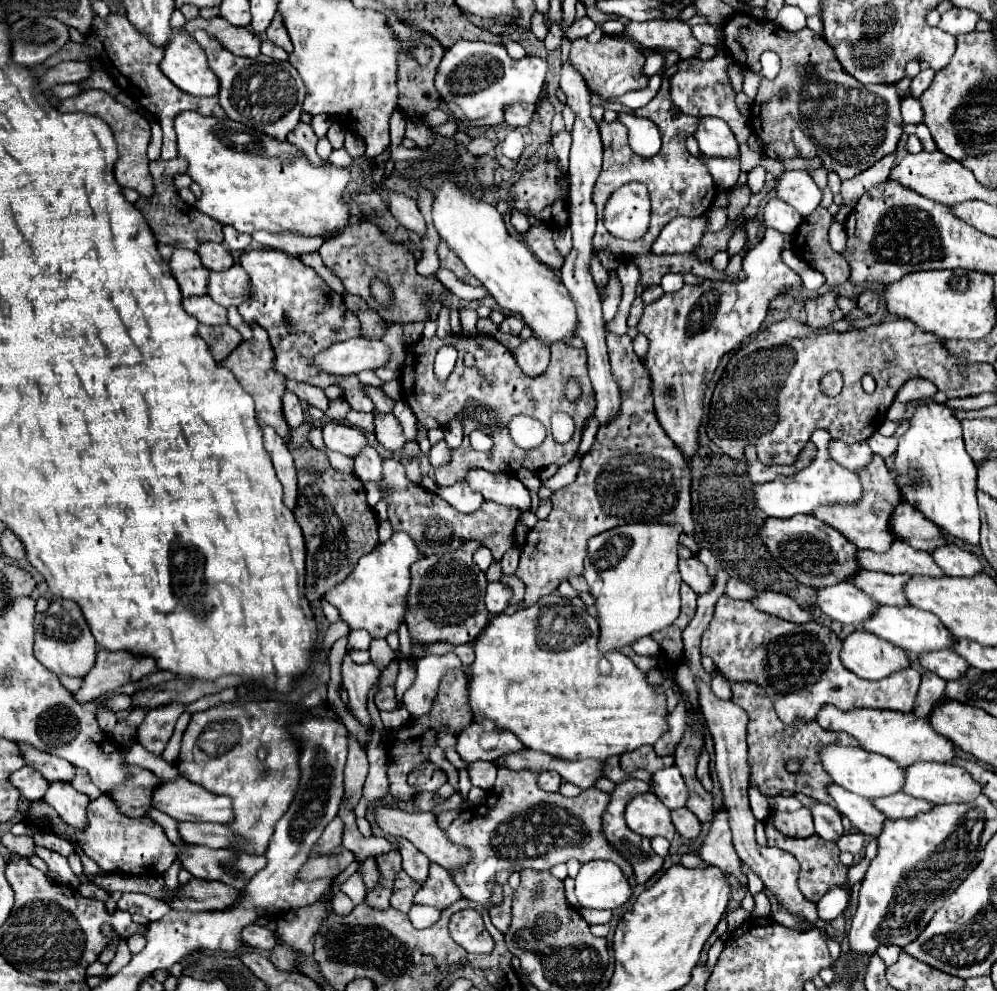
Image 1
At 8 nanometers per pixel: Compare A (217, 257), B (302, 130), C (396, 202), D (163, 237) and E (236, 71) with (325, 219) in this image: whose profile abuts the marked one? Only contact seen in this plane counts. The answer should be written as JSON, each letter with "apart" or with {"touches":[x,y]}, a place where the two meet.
{"A":"apart","B":{"touches":[304,153]},"C":"apart","D":{"touches":[207,215]},"E":{"touches":[256,128]}}

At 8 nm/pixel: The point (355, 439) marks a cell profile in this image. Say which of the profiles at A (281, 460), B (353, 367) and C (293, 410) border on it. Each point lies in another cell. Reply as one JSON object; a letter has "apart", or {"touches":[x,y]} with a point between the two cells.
{"A":"apart","B":"apart","C":"apart"}

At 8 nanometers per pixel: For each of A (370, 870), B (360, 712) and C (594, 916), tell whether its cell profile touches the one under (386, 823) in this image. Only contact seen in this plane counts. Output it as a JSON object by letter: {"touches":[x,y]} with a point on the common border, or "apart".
{"A":"apart","B":"apart","C":"apart"}

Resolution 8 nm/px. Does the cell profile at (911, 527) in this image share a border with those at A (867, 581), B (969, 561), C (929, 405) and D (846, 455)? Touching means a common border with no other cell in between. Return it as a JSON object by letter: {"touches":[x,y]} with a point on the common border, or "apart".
{"A":"apart","B":{"touches":[939,547]},"C":{"touches":[924,515]},"D":"apart"}

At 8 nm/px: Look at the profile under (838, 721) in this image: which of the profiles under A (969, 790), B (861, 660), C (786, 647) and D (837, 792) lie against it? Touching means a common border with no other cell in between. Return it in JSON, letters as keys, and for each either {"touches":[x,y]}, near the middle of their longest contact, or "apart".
{"A":{"touches":[928,760]},"B":"apart","C":{"touches":[861,708]},"D":"apart"}

